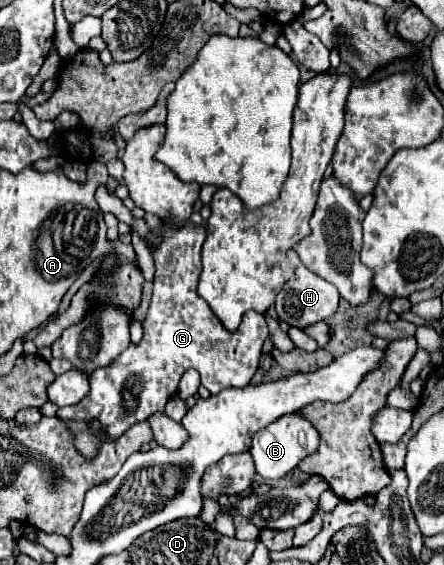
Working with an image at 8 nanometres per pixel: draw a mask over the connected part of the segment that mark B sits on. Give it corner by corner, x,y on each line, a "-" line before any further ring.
292,412
292,414
280,416
276,422
256,432
250,454
254,458
256,472
264,480
278,480
286,476
290,470
294,470
300,464
300,460
304,460
308,454
314,454
318,450
318,444
320,444
320,434
312,426
312,422
308,422
300,412

